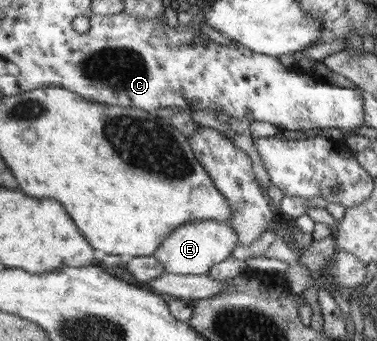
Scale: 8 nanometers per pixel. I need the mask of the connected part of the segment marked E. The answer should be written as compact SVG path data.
M210 220L187 223L176 228L166 241L163 241L161 249L158 249L159 253L156 252L152 257L163 265L165 272L181 276L206 275L216 264L226 261L234 254L237 237L229 222Z

